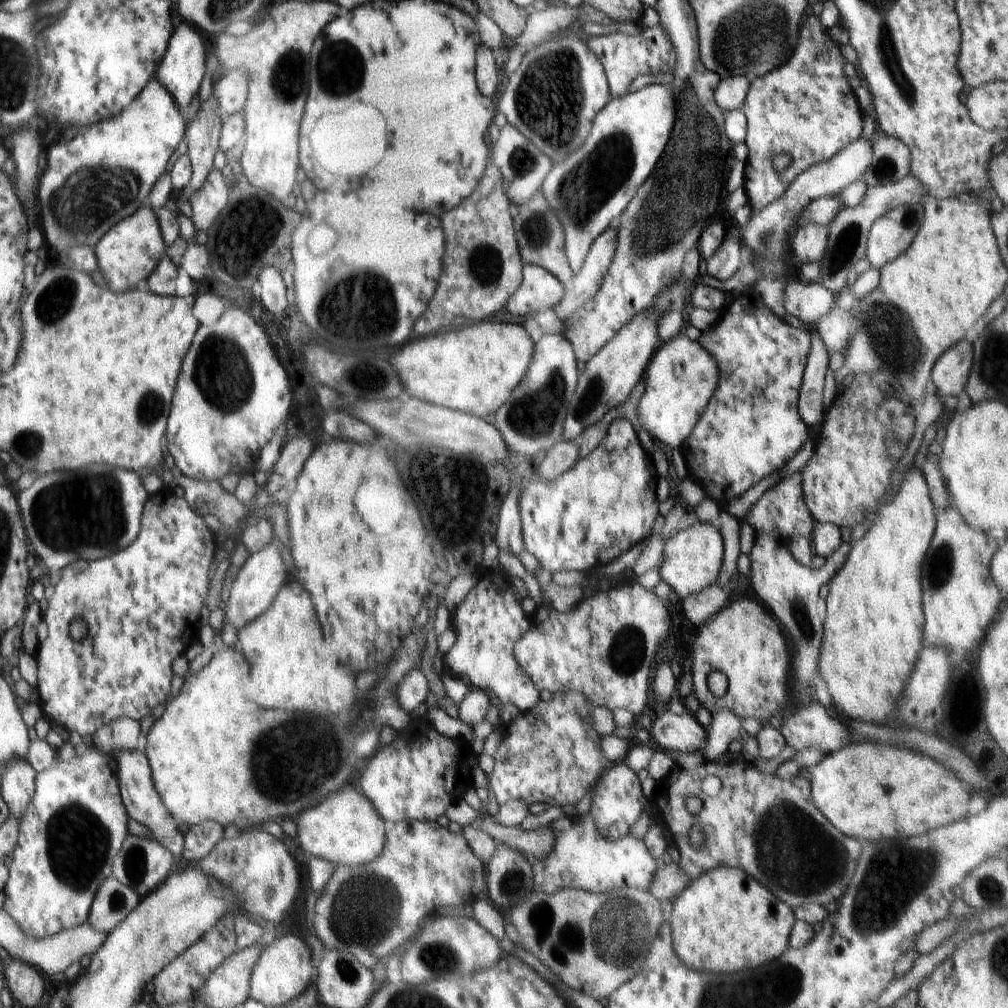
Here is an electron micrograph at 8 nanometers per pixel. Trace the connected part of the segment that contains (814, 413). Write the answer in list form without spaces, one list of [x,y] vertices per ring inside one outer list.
[[[811,329],[811,349],[807,354],[797,406],[802,420],[809,428],[818,424],[823,416],[822,396],[824,377],[829,369],[828,362],[829,356],[822,339],[815,329]]]

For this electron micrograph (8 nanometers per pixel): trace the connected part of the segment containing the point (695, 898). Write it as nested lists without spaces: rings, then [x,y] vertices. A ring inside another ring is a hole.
[[[719,865],[711,868],[707,873],[700,875],[697,879],[694,879],[674,898],[670,923],[674,950],[679,956],[679,959],[682,960],[686,966],[690,966],[692,970],[700,970],[700,972],[740,972],[740,970],[746,970],[746,968],[756,968],[756,966],[760,966],[760,964],[763,965],[782,956],[784,951],[789,947],[791,930],[796,920],[797,918],[794,916],[793,909],[785,902],[778,900],[767,887],[762,886],[762,884],[754,880],[743,870]]]

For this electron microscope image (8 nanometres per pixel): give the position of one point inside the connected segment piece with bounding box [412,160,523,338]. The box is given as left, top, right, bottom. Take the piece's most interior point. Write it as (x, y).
(482, 268)

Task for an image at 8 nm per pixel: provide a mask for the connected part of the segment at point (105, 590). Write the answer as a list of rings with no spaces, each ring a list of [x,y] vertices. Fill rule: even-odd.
[[[158,492],[158,494],[154,494],[150,498],[150,506],[146,506],[146,518],[142,518],[142,538],[138,538],[138,542],[134,542],[134,546],[130,546],[130,550],[122,550],[116,556],[111,554],[104,559],[86,562],[78,560],[78,562],[73,562],[70,566],[65,566],[62,569],[60,581],[55,585],[54,595],[48,601],[48,607],[44,612],[48,636],[44,641],[40,642],[35,658],[38,667],[36,690],[39,694],[39,707],[44,717],[50,722],[61,722],[68,732],[76,730],[81,736],[86,736],[86,734],[93,736],[106,723],[118,717],[126,716],[126,718],[132,718],[132,720],[140,720],[142,716],[152,712],[156,706],[164,704],[168,700],[170,684],[172,684],[172,678],[174,678],[172,676],[172,662],[192,642],[194,634],[190,634],[190,630],[192,630],[194,624],[198,624],[200,608],[204,606],[204,600],[208,596],[208,572],[210,572],[212,560],[214,560],[214,538],[212,538],[210,528],[206,528],[206,524],[202,520],[202,513],[196,513],[184,498],[176,498],[174,494]],[[76,616],[84,618],[88,625],[88,636],[82,642],[75,642],[68,633],[68,625]]]

